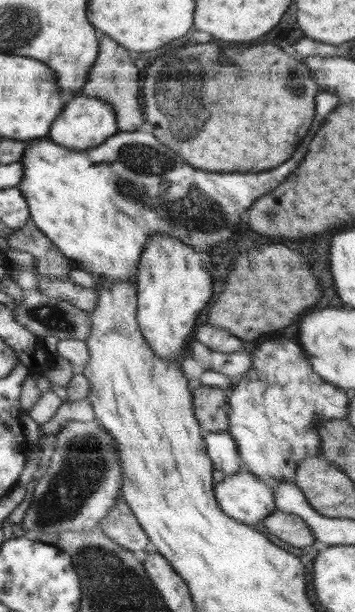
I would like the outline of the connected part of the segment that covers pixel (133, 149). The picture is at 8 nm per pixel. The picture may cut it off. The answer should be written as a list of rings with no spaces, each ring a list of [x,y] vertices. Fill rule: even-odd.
[[[318,90],[316,96],[317,114],[313,126],[297,152],[281,166],[261,174],[217,174],[195,170],[181,158],[177,160],[176,152],[159,142],[147,128],[141,128],[134,132],[117,132],[103,144],[89,150],[69,150],[55,144],[49,136],[33,139],[20,160],[24,178],[17,188],[28,204],[30,220],[66,257],[78,263],[83,270],[104,276],[112,282],[134,282],[147,237],[161,233],[179,238],[183,244],[197,250],[211,250],[215,244],[229,240],[235,232],[239,232],[241,214],[249,210],[260,196],[277,188],[299,166],[299,160],[305,158],[315,132],[339,106],[339,98],[331,92]]]

